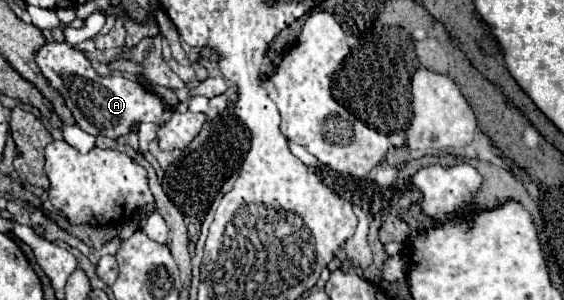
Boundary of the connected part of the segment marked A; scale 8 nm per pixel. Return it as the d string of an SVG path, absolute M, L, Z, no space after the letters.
M46 42L44 48L40 48L36 54L36 62L52 88L64 96L66 106L76 118L76 124L92 136L102 134L108 138L120 138L130 132L130 126L134 122L156 122L164 112L162 102L156 98L156 94L126 76L98 76L90 60L70 44Z

